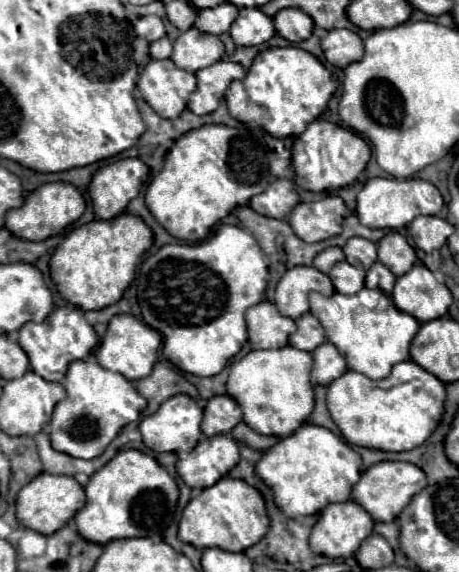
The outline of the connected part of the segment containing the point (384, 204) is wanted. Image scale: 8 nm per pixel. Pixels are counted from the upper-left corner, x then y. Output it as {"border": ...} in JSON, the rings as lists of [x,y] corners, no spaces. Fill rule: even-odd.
{"border":[[[369,178],[357,196],[355,214],[359,216],[361,224],[367,228],[395,228],[397,230],[397,228],[407,226],[413,218],[421,214],[437,214],[441,206],[443,206],[443,198],[431,182],[425,182],[419,178],[407,178],[407,180]]]}

